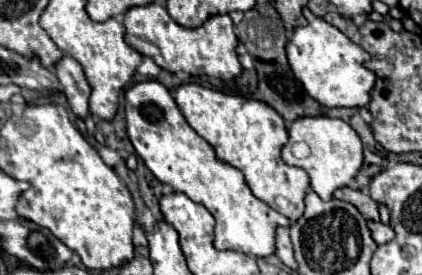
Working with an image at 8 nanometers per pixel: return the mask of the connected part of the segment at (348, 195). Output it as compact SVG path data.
M344 186L344 188L338 188L338 190L334 192L334 198L346 200L346 202L354 204L354 206L362 212L362 216L364 216L366 220L380 220L380 216L378 216L378 202L374 202L374 200L372 200L366 192L362 192L362 190L354 190L354 188Z

